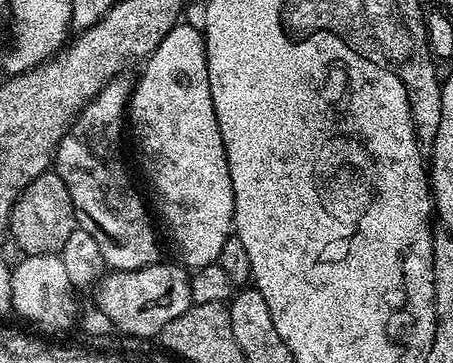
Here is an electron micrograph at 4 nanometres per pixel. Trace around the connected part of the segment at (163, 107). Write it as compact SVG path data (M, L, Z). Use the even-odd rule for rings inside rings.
M177 24L143 68L139 89L131 95L133 129L145 160L143 173L153 176L152 188L161 200L161 213L181 244L180 260L199 270L220 258L235 229L231 173L213 110L204 32L196 25Z

